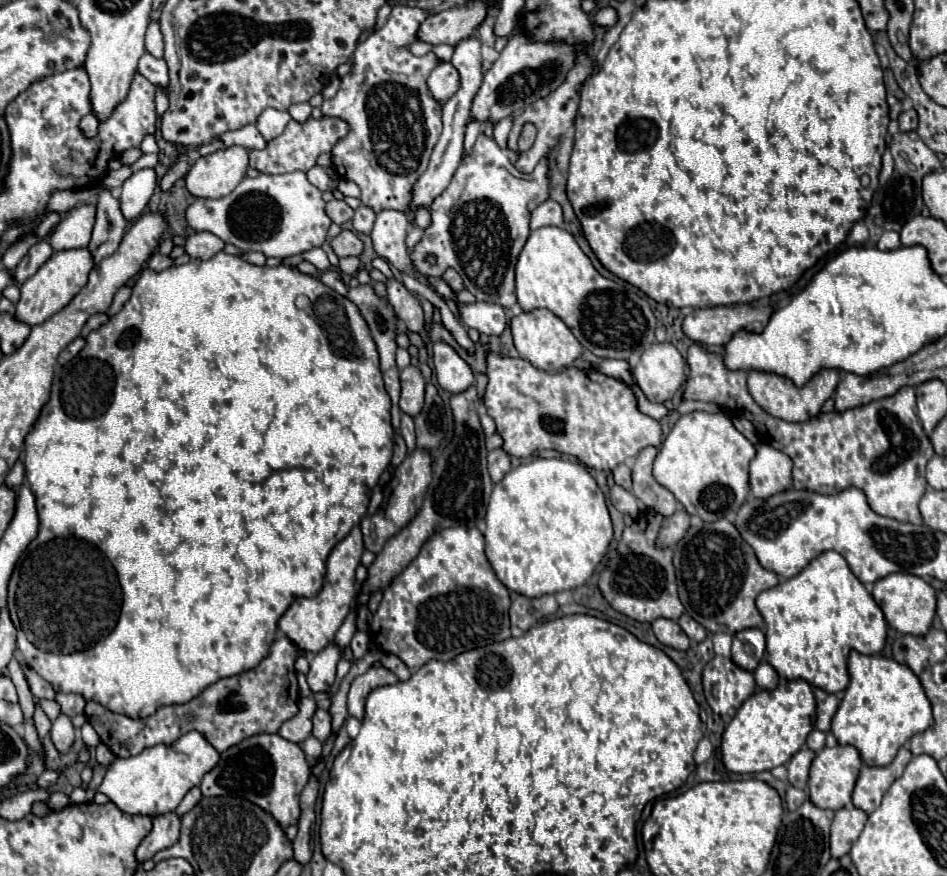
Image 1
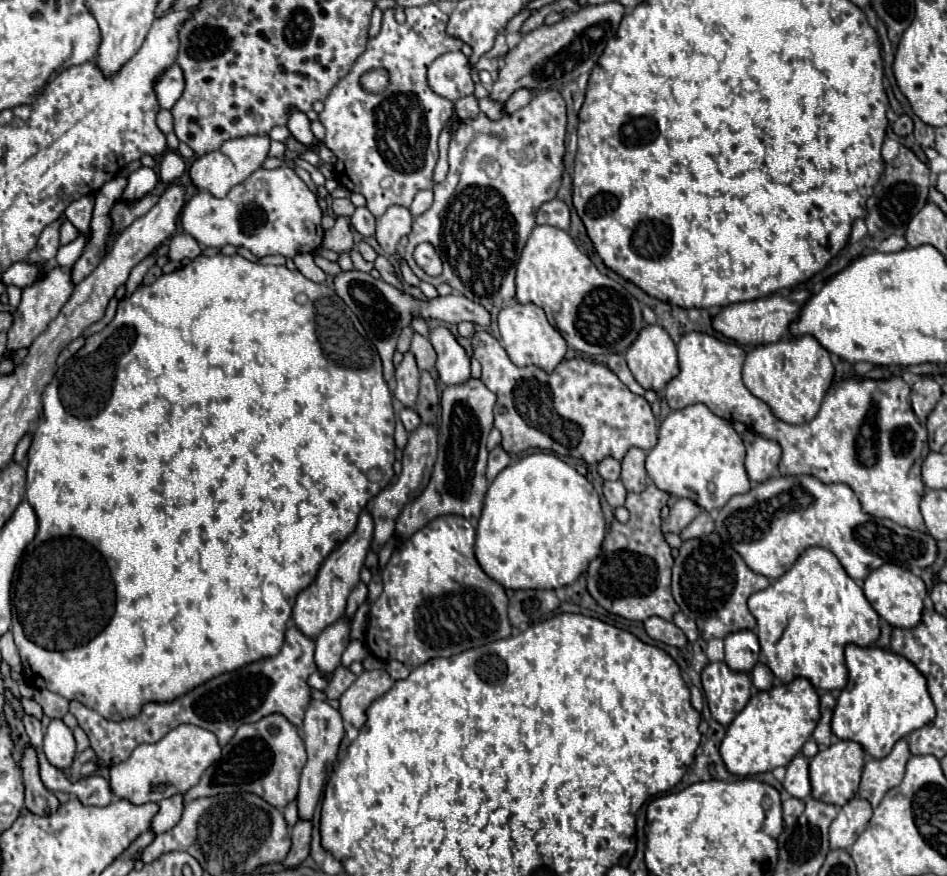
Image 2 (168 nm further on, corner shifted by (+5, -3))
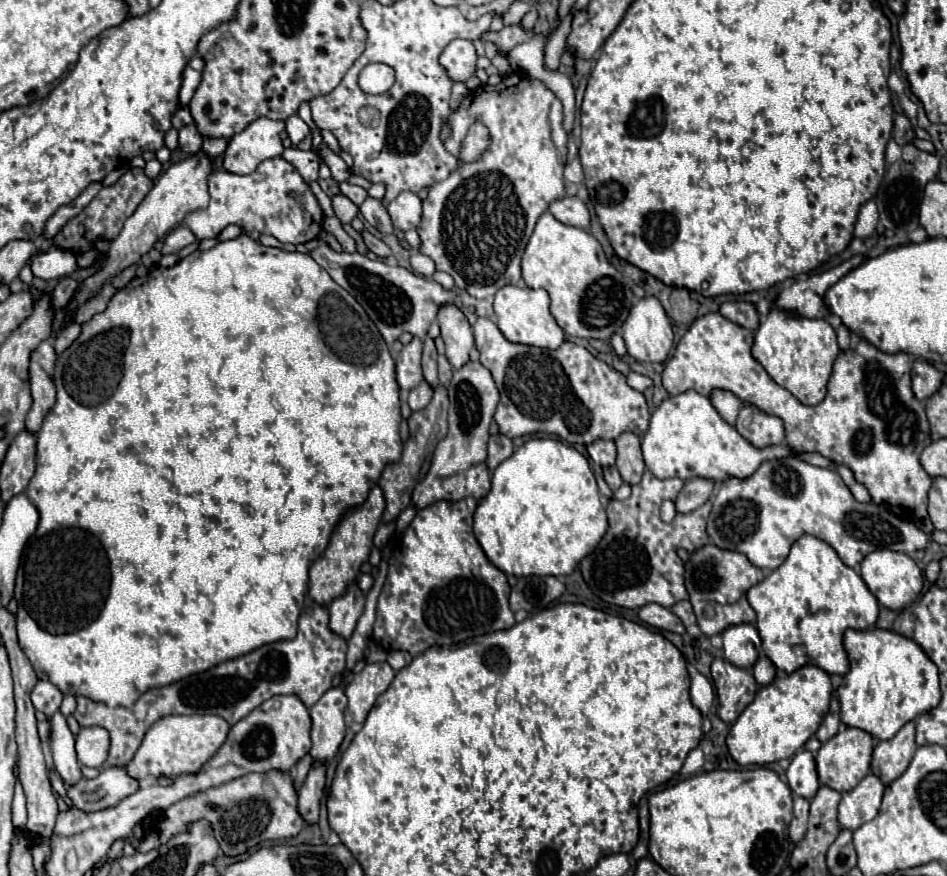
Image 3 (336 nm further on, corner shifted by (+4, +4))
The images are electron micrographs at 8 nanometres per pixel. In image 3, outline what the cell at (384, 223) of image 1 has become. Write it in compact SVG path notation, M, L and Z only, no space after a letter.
M402 192L388 204L390 218L396 230L412 230L418 228L422 220L422 200L414 192Z

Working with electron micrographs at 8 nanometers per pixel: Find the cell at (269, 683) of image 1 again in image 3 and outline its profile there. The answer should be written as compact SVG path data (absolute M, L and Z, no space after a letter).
M308 600L298 622L298 636L292 640L280 640L266 644L248 652L246 656L222 662L198 676L190 676L186 680L146 690L132 708L108 708L104 704L92 702L86 696L78 696L78 708L74 718L80 726L102 724L112 738L108 764L110 766L128 766L134 758L136 750L142 744L148 728L168 714L218 714L230 724L236 724L244 716L248 716L258 704L266 702L276 694L296 694L310 708L320 696L332 686L332 678L346 668L346 640L330 630L328 626L328 606L316 604Z

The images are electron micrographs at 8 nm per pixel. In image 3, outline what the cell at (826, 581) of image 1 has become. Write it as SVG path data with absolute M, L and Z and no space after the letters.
M810 534L800 536L784 564L748 590L748 602L758 616L756 628L764 654L788 674L808 662L828 674L846 674L850 660L842 646L844 630L868 630L878 618L878 600L866 582L838 558L832 546Z

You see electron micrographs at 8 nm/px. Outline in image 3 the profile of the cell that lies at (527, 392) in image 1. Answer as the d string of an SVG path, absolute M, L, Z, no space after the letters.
M478 318L472 330L476 338L476 348L480 352L480 362L490 370L500 392L500 402L498 402L494 420L498 422L500 432L504 436L516 438L516 436L526 436L534 432L546 432L546 434L558 436L560 440L568 444L588 446L590 442L598 438L616 440L622 432L634 432L634 434L646 432L650 422L650 412L642 392L636 392L634 388L630 388L626 384L626 378L620 372L616 372L606 362L594 358L584 346L576 346L574 342L568 342L568 340L556 350L514 344L504 338L500 328L490 318Z

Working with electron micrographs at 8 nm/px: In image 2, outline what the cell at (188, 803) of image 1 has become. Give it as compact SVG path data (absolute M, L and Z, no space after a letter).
M173 795L173 799L163 799L159 803L159 813L151 821L151 829L157 833L165 833L171 827L175 827L183 813L183 795Z

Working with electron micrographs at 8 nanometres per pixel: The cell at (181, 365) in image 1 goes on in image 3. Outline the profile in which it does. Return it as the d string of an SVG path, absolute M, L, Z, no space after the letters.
M240 234L234 240L218 242L214 248L206 252L192 252L190 256L182 258L176 266L172 268L162 268L156 266L148 276L144 278L134 278L128 286L118 290L110 302L108 308L100 314L94 314L86 324L82 324L82 332L72 342L56 362L56 372L54 372L54 384L58 390L58 398L54 408L46 414L44 424L40 432L36 434L38 438L38 454L36 454L36 474L28 484L28 498L30 502L38 508L40 522L36 534L28 540L22 556L22 564L18 570L16 578L16 600L18 600L18 640L20 646L24 648L24 654L32 662L36 674L40 680L50 680L54 686L60 688L62 694L74 694L74 696L86 696L94 702L102 702L106 706L132 706L140 694L144 694L148 688L156 686L166 686L172 682L178 682L186 676L204 672L206 668L212 668L214 664L238 658L246 652L252 652L254 648L260 648L262 644L278 642L278 640L292 640L298 630L298 616L300 616L300 606L304 606L306 594L308 594L308 570L310 564L320 552L324 552L330 534L338 520L342 518L344 510L362 504L370 492L370 488L380 480L382 470L386 464L398 462L402 454L402 440L398 434L398 424L402 420L400 416L400 398L398 398L398 384L396 384L396 364L388 352L388 346L374 326L374 322L368 318L364 308L356 302L356 298L346 292L342 286L338 286L330 274L314 262L310 254L302 252L284 252L280 248L268 248L262 246L260 242L252 240L246 234Z

